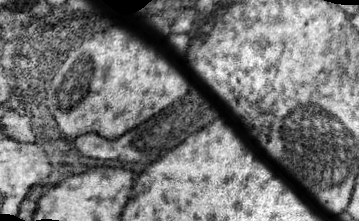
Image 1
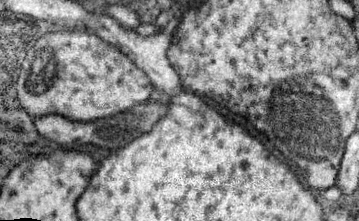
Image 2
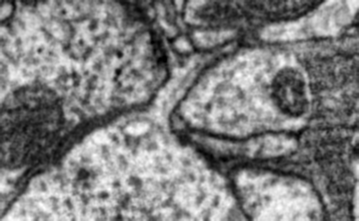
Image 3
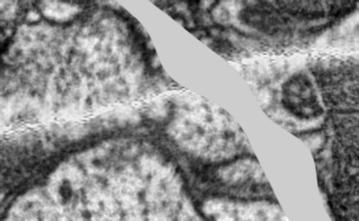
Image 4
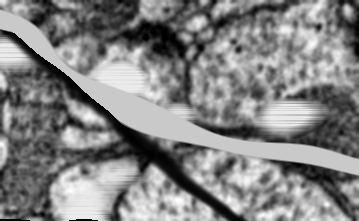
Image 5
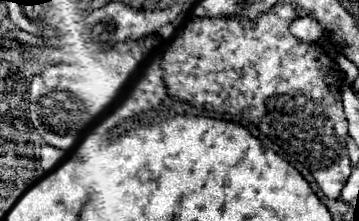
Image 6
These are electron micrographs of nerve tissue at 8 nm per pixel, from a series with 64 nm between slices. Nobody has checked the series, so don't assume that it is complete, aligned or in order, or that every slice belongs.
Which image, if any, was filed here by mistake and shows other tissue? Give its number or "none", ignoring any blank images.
none

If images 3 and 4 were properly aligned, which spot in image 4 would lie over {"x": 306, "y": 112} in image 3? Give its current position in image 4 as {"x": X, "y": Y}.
{"x": 324, "y": 117}

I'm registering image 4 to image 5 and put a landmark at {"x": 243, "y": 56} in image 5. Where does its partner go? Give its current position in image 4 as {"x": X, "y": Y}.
{"x": 105, "y": 82}

